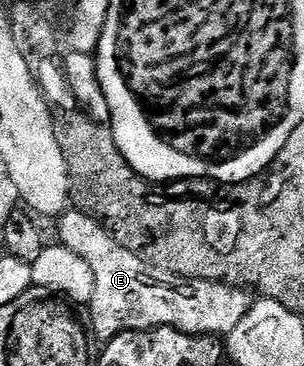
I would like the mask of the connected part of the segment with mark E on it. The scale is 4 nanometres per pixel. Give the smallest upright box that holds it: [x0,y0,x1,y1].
[59,210,254,342]

